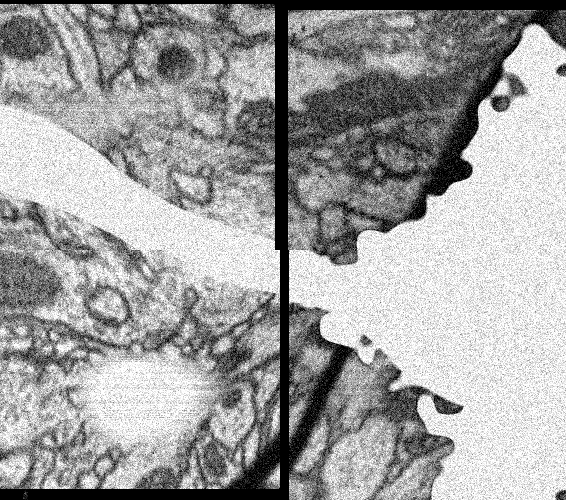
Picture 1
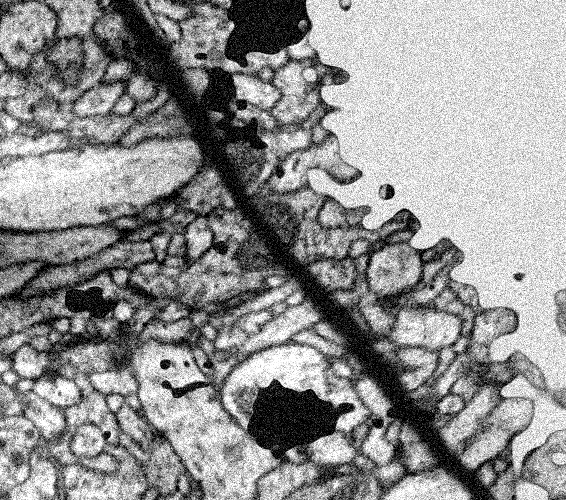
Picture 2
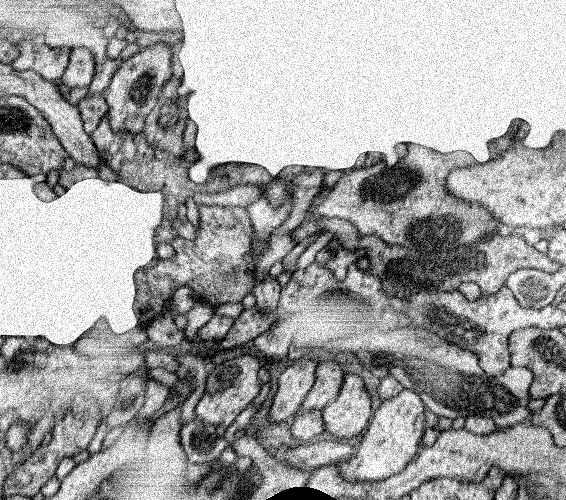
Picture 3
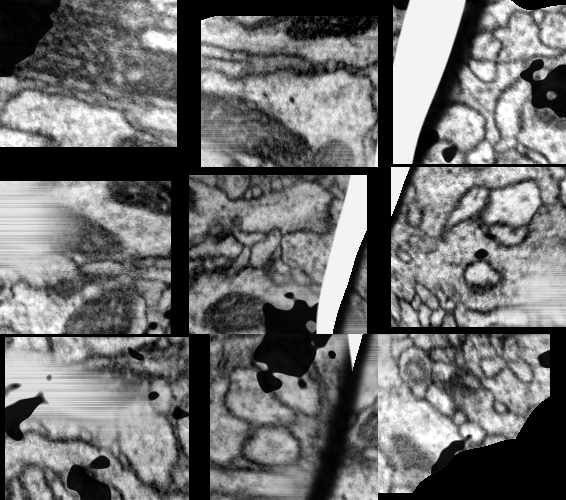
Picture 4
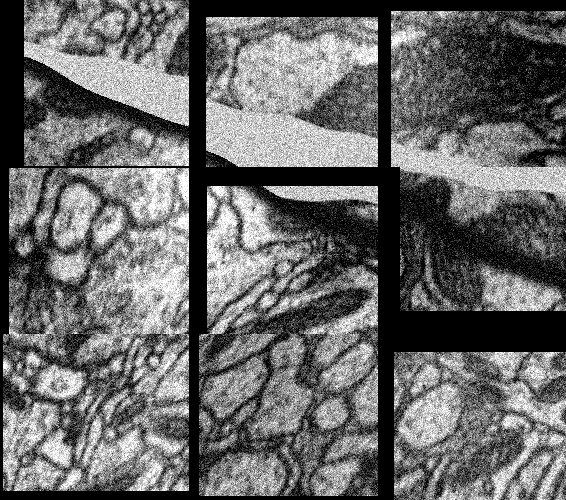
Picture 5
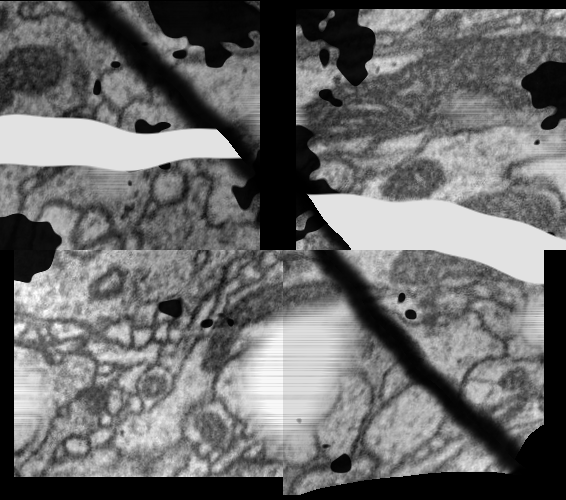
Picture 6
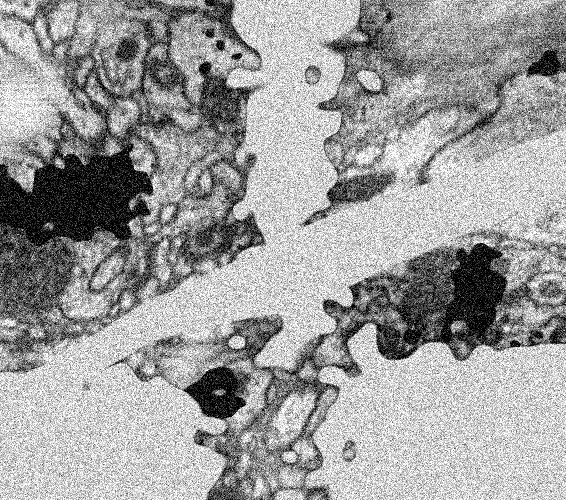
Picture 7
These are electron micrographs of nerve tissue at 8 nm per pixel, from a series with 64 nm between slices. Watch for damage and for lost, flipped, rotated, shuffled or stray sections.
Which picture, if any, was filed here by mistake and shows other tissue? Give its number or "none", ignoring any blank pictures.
2

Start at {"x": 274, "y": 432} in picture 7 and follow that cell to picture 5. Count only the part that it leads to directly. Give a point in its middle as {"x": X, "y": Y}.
{"x": 347, "y": 334}

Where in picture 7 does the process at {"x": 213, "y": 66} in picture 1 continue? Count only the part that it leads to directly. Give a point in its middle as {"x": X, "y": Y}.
{"x": 159, "y": 28}

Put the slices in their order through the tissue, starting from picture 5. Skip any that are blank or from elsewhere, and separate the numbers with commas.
5, 6, 4, 1, 3, 7

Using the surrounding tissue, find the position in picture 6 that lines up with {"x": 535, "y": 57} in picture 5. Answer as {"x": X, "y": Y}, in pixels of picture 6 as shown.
{"x": 559, "y": 57}

